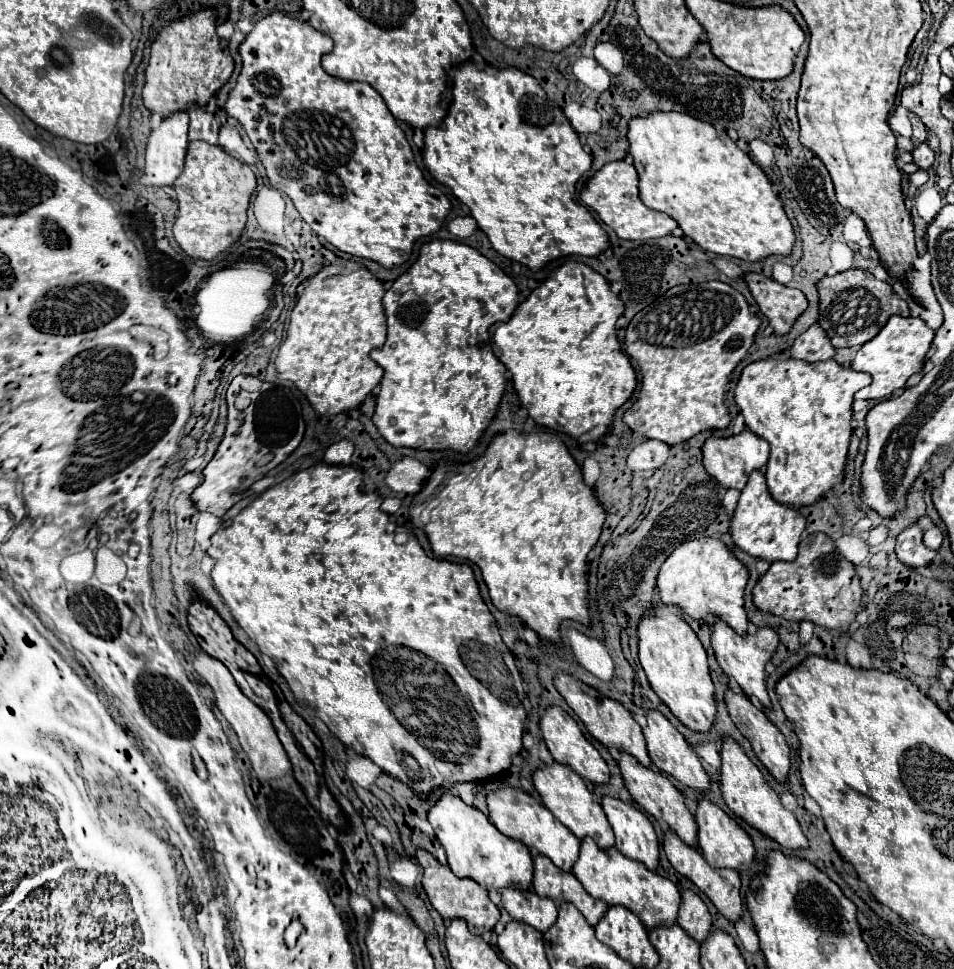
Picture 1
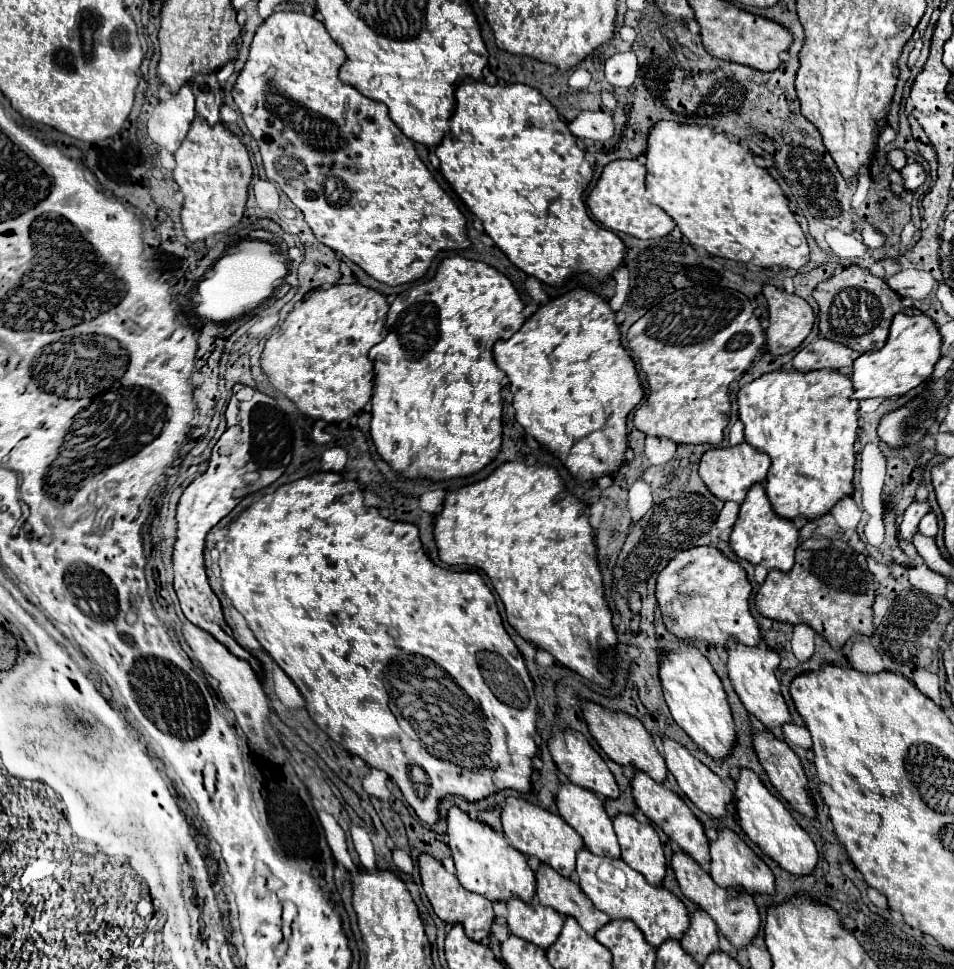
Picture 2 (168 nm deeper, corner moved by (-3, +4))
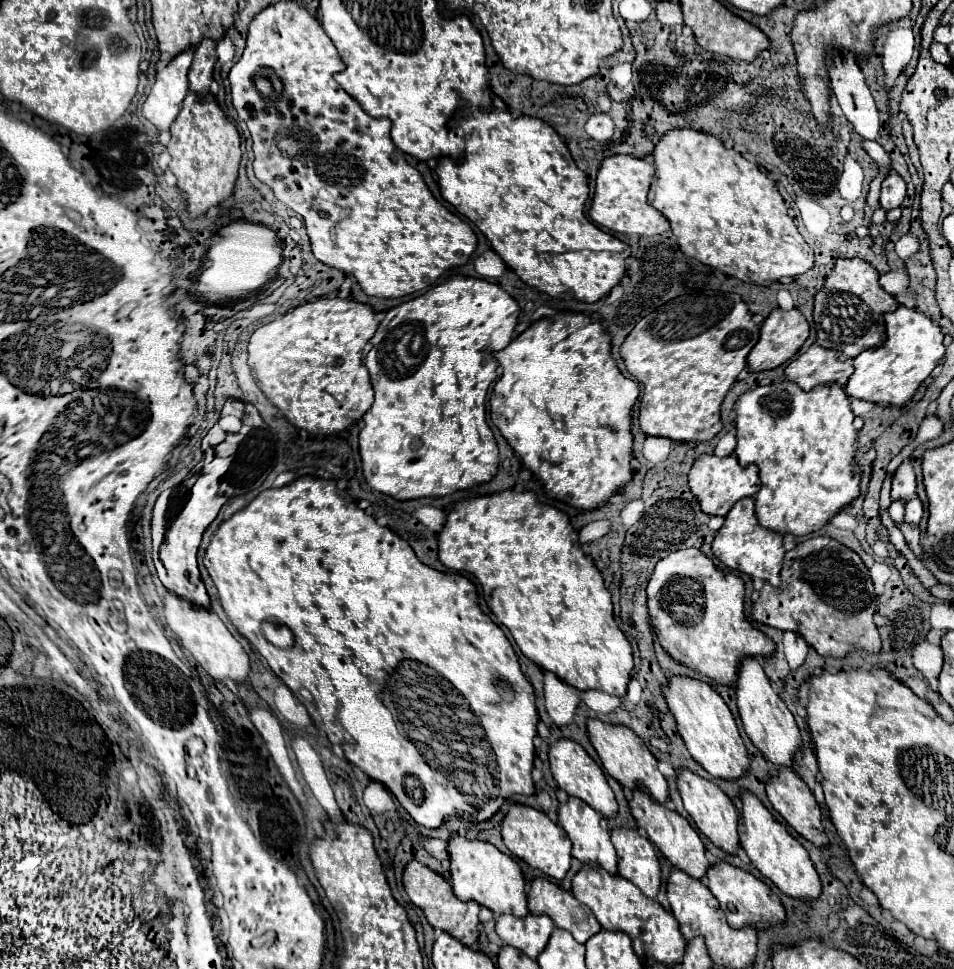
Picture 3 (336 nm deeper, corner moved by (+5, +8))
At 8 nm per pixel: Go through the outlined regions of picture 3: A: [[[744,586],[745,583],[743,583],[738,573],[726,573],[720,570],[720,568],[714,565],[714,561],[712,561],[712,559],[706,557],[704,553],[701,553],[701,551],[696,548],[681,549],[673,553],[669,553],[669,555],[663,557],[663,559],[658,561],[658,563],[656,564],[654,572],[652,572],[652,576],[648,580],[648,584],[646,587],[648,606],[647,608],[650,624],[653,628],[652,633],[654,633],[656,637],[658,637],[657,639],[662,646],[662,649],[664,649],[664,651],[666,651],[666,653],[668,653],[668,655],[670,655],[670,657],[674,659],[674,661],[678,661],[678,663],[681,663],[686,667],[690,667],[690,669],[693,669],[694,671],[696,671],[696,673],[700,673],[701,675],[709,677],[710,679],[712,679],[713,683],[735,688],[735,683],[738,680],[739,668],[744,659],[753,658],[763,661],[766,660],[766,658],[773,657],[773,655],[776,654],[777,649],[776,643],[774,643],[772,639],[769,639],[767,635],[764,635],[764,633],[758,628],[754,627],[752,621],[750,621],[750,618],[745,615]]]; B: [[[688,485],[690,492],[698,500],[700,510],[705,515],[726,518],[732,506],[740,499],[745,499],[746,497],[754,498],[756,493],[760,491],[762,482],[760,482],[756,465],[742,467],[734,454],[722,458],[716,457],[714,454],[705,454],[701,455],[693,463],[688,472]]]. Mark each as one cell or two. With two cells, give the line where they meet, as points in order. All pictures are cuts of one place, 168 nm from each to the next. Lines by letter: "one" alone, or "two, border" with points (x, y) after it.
A: one
B: one

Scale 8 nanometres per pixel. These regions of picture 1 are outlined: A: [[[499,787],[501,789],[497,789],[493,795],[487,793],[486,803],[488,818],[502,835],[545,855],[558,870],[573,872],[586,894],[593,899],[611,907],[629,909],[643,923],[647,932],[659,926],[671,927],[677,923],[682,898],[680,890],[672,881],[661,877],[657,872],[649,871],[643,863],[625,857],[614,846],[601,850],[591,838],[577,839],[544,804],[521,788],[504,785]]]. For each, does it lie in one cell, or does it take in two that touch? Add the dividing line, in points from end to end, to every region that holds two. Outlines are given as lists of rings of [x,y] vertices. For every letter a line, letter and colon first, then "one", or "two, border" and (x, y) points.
A: two, border (580, 840), (578, 857), (572, 864), (572, 871)

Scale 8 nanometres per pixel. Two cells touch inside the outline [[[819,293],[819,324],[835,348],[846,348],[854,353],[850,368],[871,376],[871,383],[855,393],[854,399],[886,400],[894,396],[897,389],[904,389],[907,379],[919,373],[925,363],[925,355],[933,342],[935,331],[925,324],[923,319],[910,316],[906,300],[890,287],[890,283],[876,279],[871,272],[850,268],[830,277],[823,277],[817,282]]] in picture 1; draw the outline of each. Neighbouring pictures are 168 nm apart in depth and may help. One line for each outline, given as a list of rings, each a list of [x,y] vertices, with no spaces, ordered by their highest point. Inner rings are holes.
[[[850,268],[842,273],[830,277],[823,277],[817,282],[817,292],[819,293],[819,324],[822,331],[825,331],[829,337],[830,343],[835,348],[846,348],[850,352],[856,353],[865,343],[878,335],[885,327],[892,315],[901,314],[902,316],[910,316],[910,309],[906,300],[903,300],[898,293],[890,287],[890,283],[876,279],[871,272],[858,268]]]
[[[892,315],[878,335],[870,339],[854,353],[850,368],[871,376],[871,383],[855,393],[854,399],[886,400],[897,389],[904,389],[907,379],[919,373],[925,363],[925,355],[933,342],[935,331],[923,319],[912,316]]]

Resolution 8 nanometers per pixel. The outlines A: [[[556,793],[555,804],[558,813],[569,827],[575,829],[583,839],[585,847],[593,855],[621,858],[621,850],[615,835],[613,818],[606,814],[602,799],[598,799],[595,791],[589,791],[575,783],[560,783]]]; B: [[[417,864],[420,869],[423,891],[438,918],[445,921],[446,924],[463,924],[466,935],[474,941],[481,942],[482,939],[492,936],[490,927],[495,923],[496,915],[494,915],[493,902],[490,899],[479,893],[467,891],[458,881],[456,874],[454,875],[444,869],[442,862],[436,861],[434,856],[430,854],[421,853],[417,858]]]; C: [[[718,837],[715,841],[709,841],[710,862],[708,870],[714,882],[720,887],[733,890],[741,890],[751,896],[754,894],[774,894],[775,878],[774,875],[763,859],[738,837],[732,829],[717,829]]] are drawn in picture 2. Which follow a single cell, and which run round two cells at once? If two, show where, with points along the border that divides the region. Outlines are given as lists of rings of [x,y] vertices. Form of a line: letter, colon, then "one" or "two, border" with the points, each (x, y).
A: one
B: one
C: one

